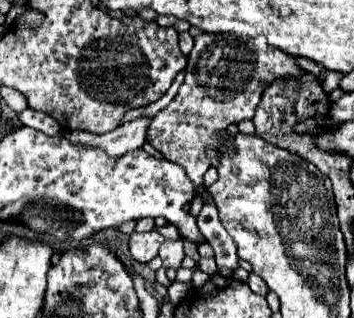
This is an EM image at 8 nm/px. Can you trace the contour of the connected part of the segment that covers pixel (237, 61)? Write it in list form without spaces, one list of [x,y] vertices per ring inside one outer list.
[[[201,33],[195,37],[185,73],[185,83],[177,97],[153,117],[147,141],[159,149],[165,159],[183,165],[189,179],[195,185],[201,185],[205,171],[209,169],[205,149],[217,145],[215,133],[227,129],[231,123],[253,119],[265,87],[279,77],[299,77],[303,69],[295,65],[291,55],[269,47],[263,35],[241,37],[233,33]]]

